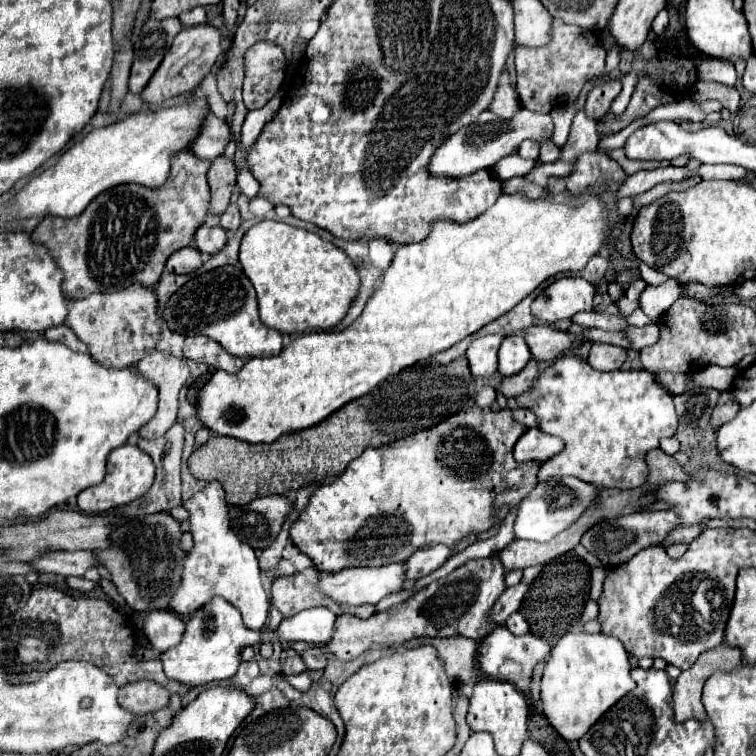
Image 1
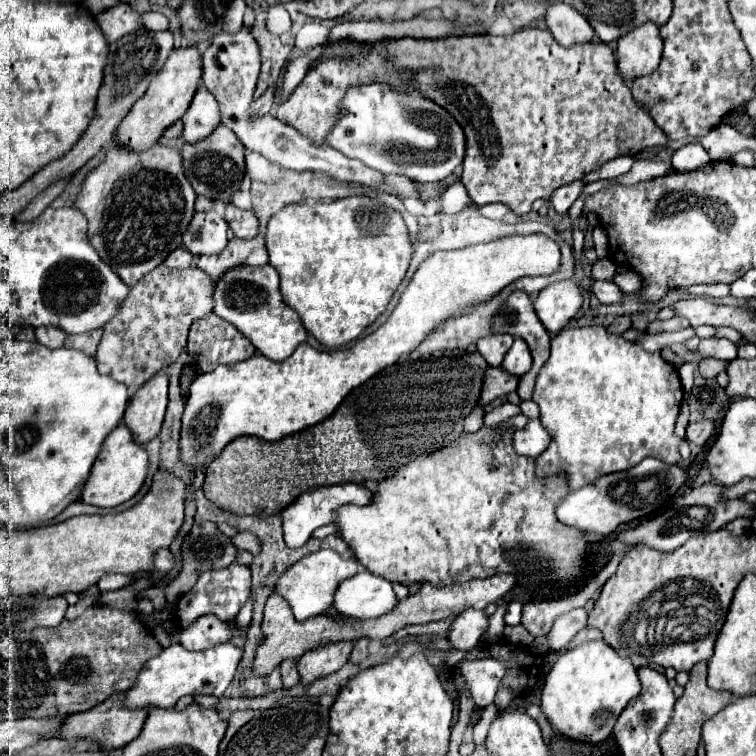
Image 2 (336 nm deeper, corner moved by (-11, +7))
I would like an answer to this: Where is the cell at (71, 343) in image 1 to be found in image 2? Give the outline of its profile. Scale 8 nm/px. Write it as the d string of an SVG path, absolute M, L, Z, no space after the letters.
M92 330L92 332L86 332L86 334L68 336L66 342L64 342L64 346L66 346L66 348L74 348L74 350L82 350L82 352L86 352L88 356L94 356L100 336L102 336L102 330Z

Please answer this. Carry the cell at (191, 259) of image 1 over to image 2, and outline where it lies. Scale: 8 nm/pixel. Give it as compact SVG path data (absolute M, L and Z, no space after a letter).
M176 248L176 252L172 252L168 256L168 260L164 260L164 264L168 268L188 268L192 264L192 254L186 248Z

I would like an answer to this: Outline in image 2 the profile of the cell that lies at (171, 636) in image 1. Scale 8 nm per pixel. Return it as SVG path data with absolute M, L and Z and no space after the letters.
M210 614L196 618L188 628L180 630L180 644L186 650L206 650L230 638L232 638L230 624Z

